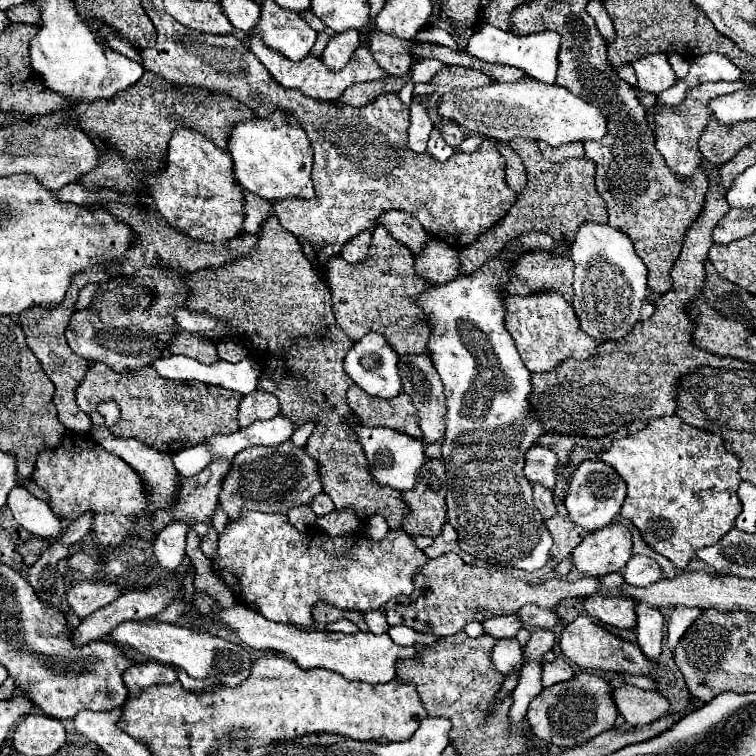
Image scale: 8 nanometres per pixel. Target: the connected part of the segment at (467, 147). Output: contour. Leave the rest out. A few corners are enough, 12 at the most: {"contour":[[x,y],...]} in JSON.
{"contour":[[466,136],[458,150],[476,152],[484,136]]}

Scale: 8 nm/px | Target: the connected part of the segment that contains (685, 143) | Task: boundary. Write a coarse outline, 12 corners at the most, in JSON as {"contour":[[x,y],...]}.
{"contour":[[708,82],[654,114],[656,146],[688,178],[700,164],[708,102],[750,84]]}

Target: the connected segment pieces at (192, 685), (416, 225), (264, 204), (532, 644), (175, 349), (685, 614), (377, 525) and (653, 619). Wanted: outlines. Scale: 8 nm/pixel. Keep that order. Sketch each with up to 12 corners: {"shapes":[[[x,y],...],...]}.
{"shapes":[[[178,670],[178,680],[188,692],[204,692],[200,680],[192,680],[186,672]],[[402,210],[384,212],[376,226],[418,254],[430,234]],[[248,194],[244,230],[256,234],[274,214],[274,204]],[[536,630],[524,646],[524,662],[540,660],[554,646],[550,630]],[[184,330],[172,340],[170,352],[202,364],[218,360],[216,344]],[[674,606],[668,644],[674,652],[680,636],[698,618],[700,608]],[[372,516],[367,522],[370,538],[384,538],[388,524],[382,516]],[[636,604],[636,640],[646,658],[660,656],[664,616]]]}

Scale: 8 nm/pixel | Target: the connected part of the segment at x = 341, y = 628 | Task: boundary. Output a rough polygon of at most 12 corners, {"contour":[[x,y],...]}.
{"contour":[[336,620],[326,624],[330,632],[352,634],[358,626],[350,620]]}

